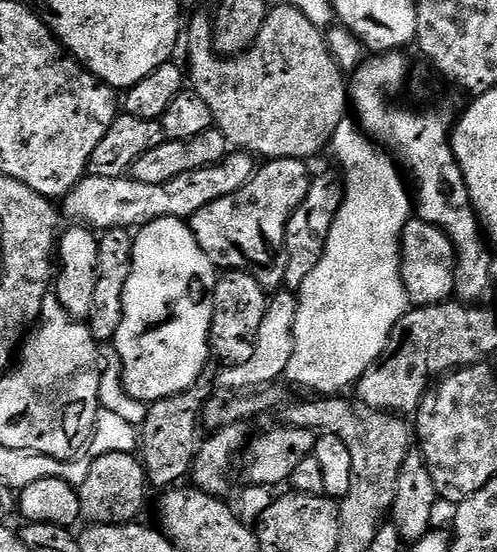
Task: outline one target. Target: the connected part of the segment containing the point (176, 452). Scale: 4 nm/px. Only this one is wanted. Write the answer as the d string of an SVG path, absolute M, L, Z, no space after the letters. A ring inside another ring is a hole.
M215 361L207 362L204 372L195 380L193 385L174 397L166 397L162 401L151 403L147 407L145 420L140 428L140 454L143 459L143 466L146 469L147 483L154 489L166 490L177 485L185 475L191 473L194 465L194 458L197 454L199 438L196 438L198 422L200 426L200 417L205 409L207 402L213 399L214 390L216 391L217 378L220 373L219 365Z

